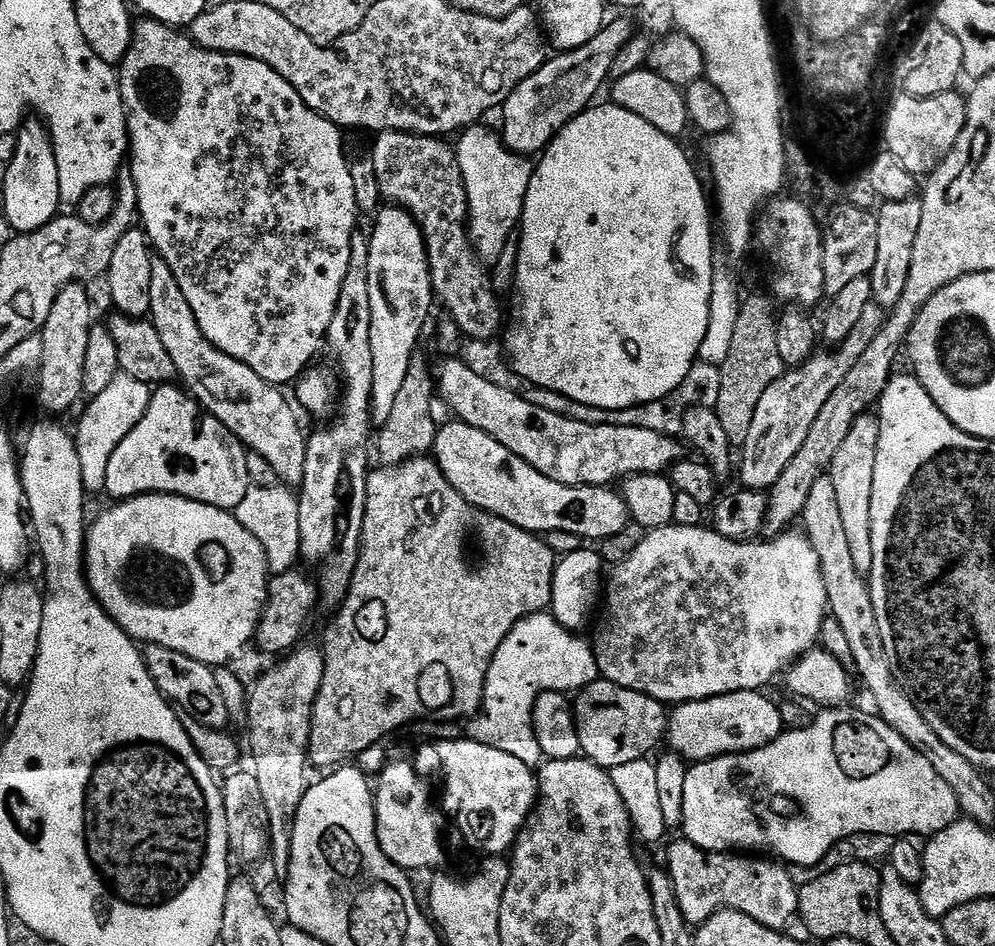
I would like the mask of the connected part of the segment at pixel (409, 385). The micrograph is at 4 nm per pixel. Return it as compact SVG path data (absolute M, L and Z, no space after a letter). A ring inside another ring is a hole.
M420 358L413 359L410 370L408 371L408 373L406 374L406 378L402 382L402 390L398 390L398 399L396 399L394 402L394 410L392 413L390 413L390 418L388 419L387 424L383 425L383 427L379 429L378 435L375 437L374 440L375 451L376 448L378 451L380 451L380 456L382 459L384 459L381 461L383 461L385 465L391 466L394 464L401 464L403 460L410 460L414 456L423 456L432 452L432 444L436 441L436 429L438 427L438 420L435 420L435 418L432 417L432 396L434 400L434 378L433 375L430 373L430 368L428 372L428 366L424 361L420 360Z

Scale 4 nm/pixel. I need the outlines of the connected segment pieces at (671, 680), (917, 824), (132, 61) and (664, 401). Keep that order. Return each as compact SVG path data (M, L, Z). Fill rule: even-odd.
M669 524L666 528L653 528L645 531L642 543L638 545L638 550L634 550L634 554L630 554L630 558L626 558L626 562L615 565L611 569L612 572L607 573L606 587L602 592L602 611L600 616L600 629L596 632L596 640L591 641L592 651L596 653L596 664L600 667L600 676L605 680L614 682L623 688L629 688L635 692L640 692L648 700L659 700L665 706L679 706L686 700L705 700L711 696L725 696L731 692L755 692L757 690L767 689L767 684L775 678L776 675L783 673L785 670L792 667L801 656L805 653L813 651L817 647L820 639L820 631L822 630L822 620L828 612L828 595L826 594L826 586L822 582L822 570L818 562L818 554L814 554L814 546L810 546L807 536L801 534L799 531L792 530L783 536L779 536L777 540L769 540L767 542L745 542L742 544L734 544L731 542L715 542L716 544L692 544L692 536L694 536L693 529L683 528L677 524Z
M828 706L811 717L809 723L803 727L797 727L795 730L785 731L776 737L770 744L763 748L754 748L750 752L737 752L731 756L713 756L707 762L696 762L689 767L686 774L686 802L684 803L684 823L682 825L683 835L694 846L698 846L707 852L732 852L733 850L751 850L756 854L771 854L779 858L785 865L814 866L822 862L824 855L834 846L845 838L861 838L860 836L892 836L891 838L931 838L937 832L946 830L952 824L956 823L961 815L958 806L958 798L954 798L954 790L938 778L938 770L902 738L902 734L895 732L892 727L881 720L879 715L871 711L859 712L853 706Z
M140 18L135 21L132 29L132 44L128 48L128 53L124 55L124 59L118 65L118 75L120 78L120 93L124 103L124 115L128 119L130 164L132 160L130 171L134 178L134 186L138 190L138 206L140 207L138 220L143 231L148 233L148 239L153 249L158 253L159 259L168 264L174 278L177 279L178 286L185 294L186 300L194 312L194 318L197 319L198 326L201 327L202 334L218 350L224 351L230 358L237 359L238 362L245 363L251 370L254 370L254 374L258 374L258 378L262 378L266 382L285 386L284 384L290 383L291 380L293 382L299 381L305 375L304 367L319 354L320 347L321 350L325 347L328 327L331 324L331 319L334 318L339 295L342 294L343 279L346 278L347 268L350 266L351 234L358 228L358 224L356 224L358 211L354 196L354 180L351 177L352 165L350 157L348 158L347 154L344 153L344 140L340 137L343 136L341 129L331 124L325 116L319 116L310 106L306 106L306 102L298 94L298 90L294 90L294 86L290 86L290 82L286 82L286 78L282 78L282 74L278 74L270 66L266 66L266 62L255 60L253 56L234 56L226 52L208 52L205 48L197 48L192 43L191 35L175 28L169 28L167 24L159 24L151 18Z
M695 363L692 365L690 374L686 374L684 381L680 383L670 394L658 398L654 402L639 404L633 408L622 410L602 410L594 406L586 406L582 402L574 402L562 394L552 392L548 388L535 386L527 389L528 401L534 406L542 406L542 410L550 410L554 414L562 414L571 420L586 422L587 424L609 424L610 426L634 426L654 430L658 434L679 437L682 433L682 422L686 422L686 414L689 408L715 408L718 402L718 390L721 385L720 369L715 364Z

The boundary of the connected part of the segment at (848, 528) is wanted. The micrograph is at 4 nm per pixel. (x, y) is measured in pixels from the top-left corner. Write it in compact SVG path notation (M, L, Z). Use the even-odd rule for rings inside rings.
M876 414L860 416L850 434L842 441L838 454L834 454L832 467L826 475L834 482L838 507L846 538L850 541L850 555L854 566L862 574L871 573L874 566L874 542L870 530L870 502L874 498L874 462L878 458L878 438L880 437L880 417Z

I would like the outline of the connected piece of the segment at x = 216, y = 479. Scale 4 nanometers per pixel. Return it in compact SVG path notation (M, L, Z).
M160 386L153 391L156 393L151 393L148 409L138 426L134 426L134 430L130 430L130 434L118 442L118 450L110 454L104 492L112 495L111 499L116 502L129 500L131 496L145 492L166 492L169 496L184 496L187 500L197 500L215 508L234 510L250 487L239 438L230 434L230 430L218 422L218 418L205 412L183 387L170 387Z

